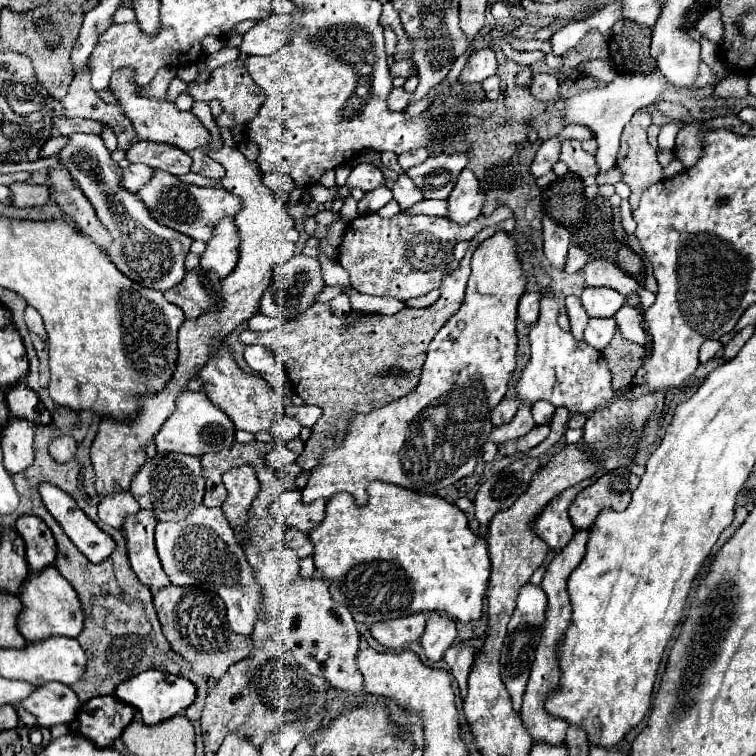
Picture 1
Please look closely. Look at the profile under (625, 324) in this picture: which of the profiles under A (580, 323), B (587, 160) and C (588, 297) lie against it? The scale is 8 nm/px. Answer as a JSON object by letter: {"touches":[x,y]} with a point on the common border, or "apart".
{"A":"apart","B":"apart","C":{"touches":[618,308]}}

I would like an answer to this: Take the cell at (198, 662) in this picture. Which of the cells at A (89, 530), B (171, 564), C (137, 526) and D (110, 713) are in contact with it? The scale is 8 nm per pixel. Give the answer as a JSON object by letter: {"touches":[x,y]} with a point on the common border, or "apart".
{"A":"apart","B":{"touches":[221,600]},"C":{"touches":[162,588]},"D":"apart"}

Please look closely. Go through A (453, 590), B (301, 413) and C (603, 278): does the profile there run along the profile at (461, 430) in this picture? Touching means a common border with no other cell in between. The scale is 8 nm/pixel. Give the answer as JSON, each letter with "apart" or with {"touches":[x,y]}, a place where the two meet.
{"A":{"touches":[368,494]},"B":"apart","C":"apart"}

